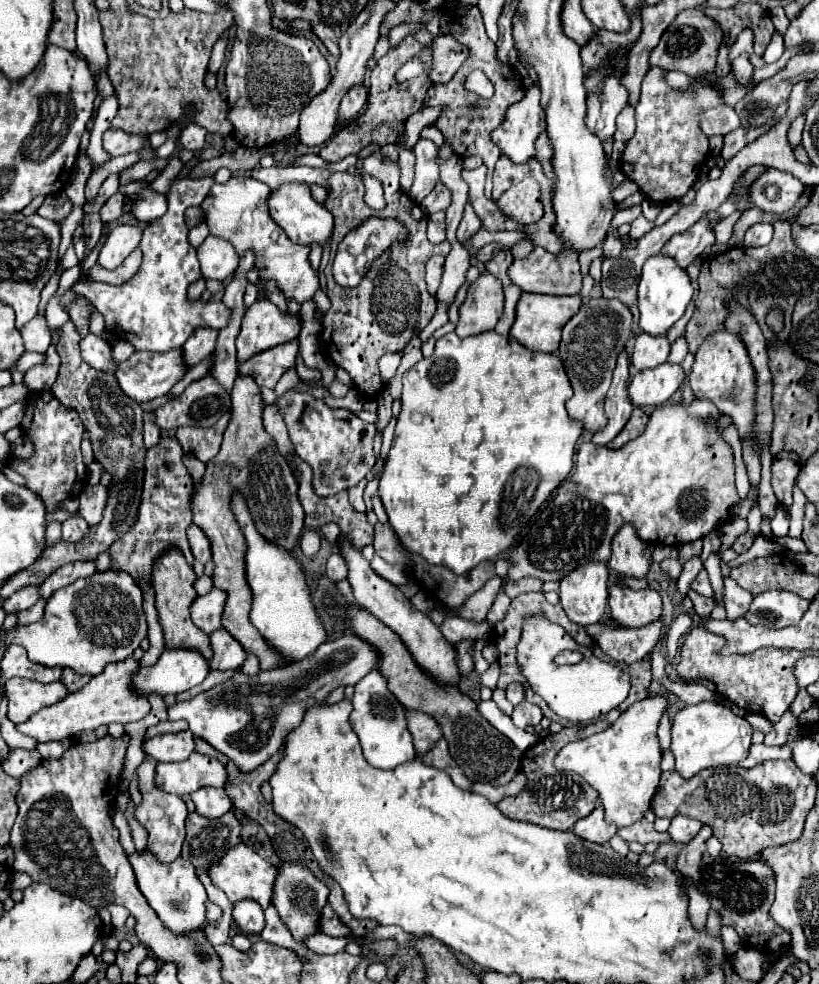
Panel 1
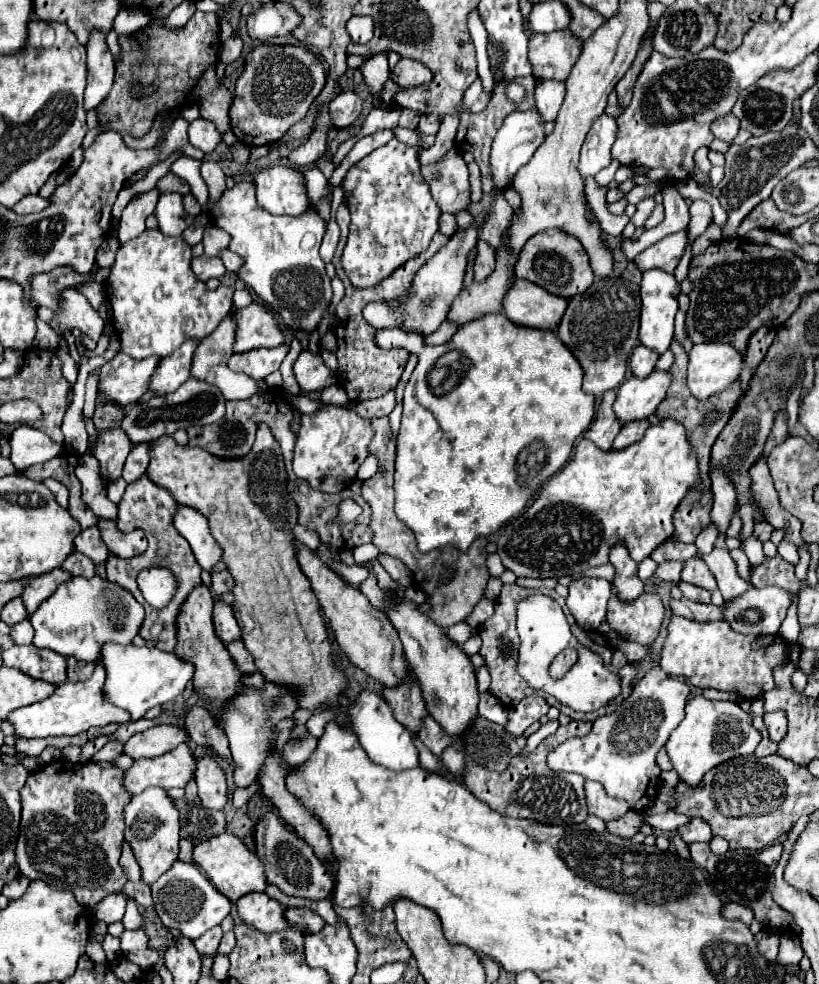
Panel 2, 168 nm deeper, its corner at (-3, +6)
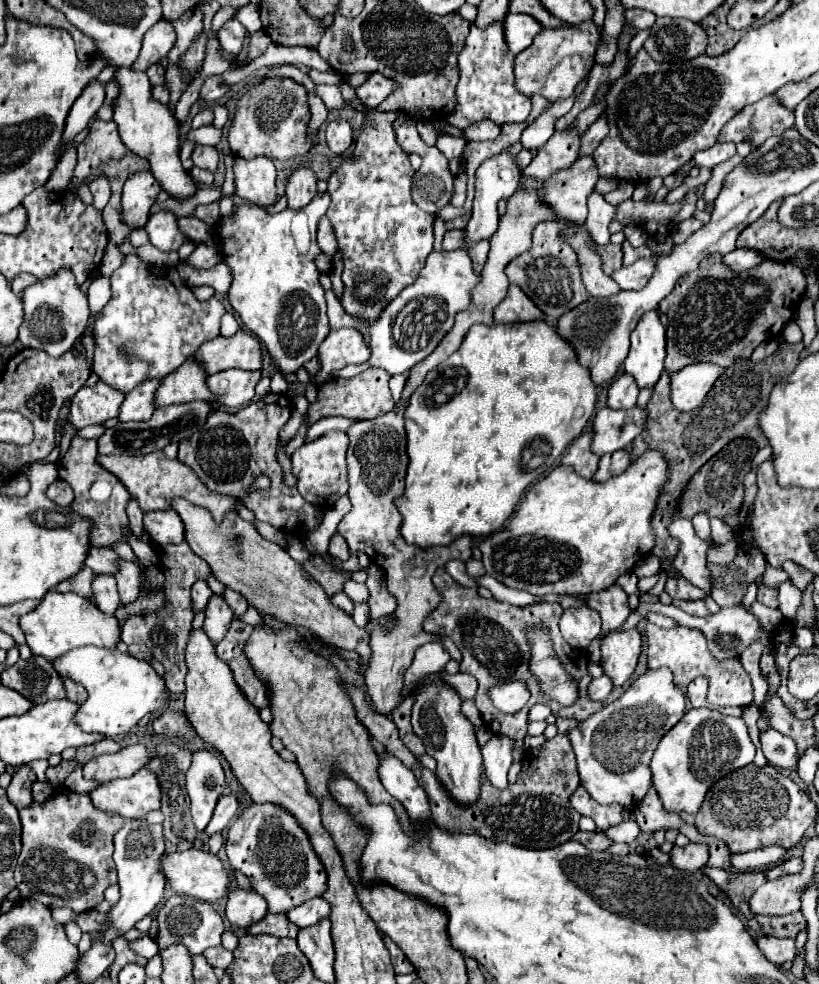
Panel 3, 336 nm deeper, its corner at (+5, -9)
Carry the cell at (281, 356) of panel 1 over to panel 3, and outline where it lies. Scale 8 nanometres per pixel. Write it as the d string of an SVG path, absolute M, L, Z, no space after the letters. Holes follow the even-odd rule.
M224 370L206 378L216 404L222 408L242 408L254 396L254 386L260 380L260 370Z

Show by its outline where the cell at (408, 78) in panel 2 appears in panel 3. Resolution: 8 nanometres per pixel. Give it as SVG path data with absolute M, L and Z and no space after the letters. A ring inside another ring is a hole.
M370 74L368 80L356 88L356 96L364 106L376 108L394 88L396 88L396 82L384 78L382 74Z

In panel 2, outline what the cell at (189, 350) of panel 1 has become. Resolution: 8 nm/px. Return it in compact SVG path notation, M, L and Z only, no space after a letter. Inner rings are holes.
M184 341L184 345L180 345L180 349L172 353L172 357L164 357L152 377L150 389L164 395L176 391L184 381L188 381L192 353L196 351L196 345L200 345L200 341Z

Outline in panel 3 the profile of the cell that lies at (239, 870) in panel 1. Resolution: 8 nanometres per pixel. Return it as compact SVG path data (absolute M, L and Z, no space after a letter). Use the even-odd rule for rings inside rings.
M190 848L186 852L164 854L162 862L160 862L160 870L162 870L164 880L174 890L174 894L190 896L190 898L204 900L204 902L216 902L216 900L220 900L220 898L224 898L228 894L228 884L230 884L228 872L222 868L220 858L210 854L210 852Z

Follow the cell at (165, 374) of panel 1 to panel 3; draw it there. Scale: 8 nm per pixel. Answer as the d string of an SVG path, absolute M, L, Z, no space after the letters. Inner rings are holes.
M98 382L96 386L84 386L70 402L70 414L58 424L58 432L62 434L62 428L66 424L74 428L84 428L90 424L104 424L110 418L116 418L120 402L124 400L124 394L110 388L104 382Z

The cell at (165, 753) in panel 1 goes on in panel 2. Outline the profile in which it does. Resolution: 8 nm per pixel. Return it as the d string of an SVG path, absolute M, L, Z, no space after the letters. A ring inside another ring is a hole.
M158 725L152 729L146 729L132 739L126 741L124 753L132 759L142 759L142 757L158 757L168 753L168 749L174 749L180 743L188 743L190 735L182 727L174 725Z

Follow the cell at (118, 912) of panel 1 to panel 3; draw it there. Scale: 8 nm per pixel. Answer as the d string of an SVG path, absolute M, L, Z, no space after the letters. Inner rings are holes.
M146 936L146 938L142 938L142 940L130 942L130 946L132 946L132 950L134 950L134 952L138 952L140 956L144 956L146 960L150 960L150 958L154 958L154 956L158 954L158 946L156 946L156 942L154 942L154 940L150 940L148 936Z

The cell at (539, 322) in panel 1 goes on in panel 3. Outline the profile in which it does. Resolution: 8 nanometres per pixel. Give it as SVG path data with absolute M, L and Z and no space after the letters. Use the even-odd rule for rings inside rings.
M514 284L508 288L506 298L494 310L494 322L498 322L498 324L530 322L530 320L542 320L542 318L544 318L544 314Z

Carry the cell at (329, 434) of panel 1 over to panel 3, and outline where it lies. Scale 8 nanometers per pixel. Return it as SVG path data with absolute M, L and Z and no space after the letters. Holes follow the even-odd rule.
M328 432L294 452L292 472L298 478L298 492L304 496L306 502L328 510L332 508L332 502L336 502L340 496L348 492L346 448L348 448L346 432Z

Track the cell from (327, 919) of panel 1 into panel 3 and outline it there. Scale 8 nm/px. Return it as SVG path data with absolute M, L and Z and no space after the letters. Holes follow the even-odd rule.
M268 914L266 920L252 924L252 928L248 928L246 932L252 934L274 934L274 936L284 936L284 938L296 938L298 930L294 928L294 924L290 924L284 914Z

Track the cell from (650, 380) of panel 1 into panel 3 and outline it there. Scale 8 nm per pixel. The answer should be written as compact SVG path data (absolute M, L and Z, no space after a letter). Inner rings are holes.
M634 406L630 410L602 408L592 420L592 452L596 456L612 454L626 448L646 428L646 410Z

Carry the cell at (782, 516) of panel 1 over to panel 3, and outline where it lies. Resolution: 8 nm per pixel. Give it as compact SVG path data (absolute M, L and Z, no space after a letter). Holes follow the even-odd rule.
M784 582L780 588L778 588L778 610L784 614L784 618L794 618L798 608L800 608L800 602L802 602L802 592L792 584L792 582Z

